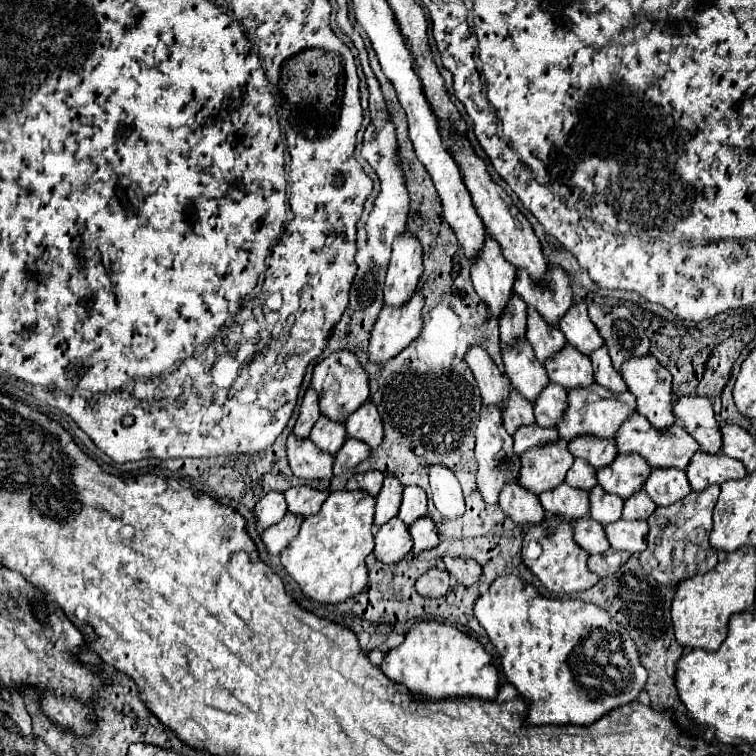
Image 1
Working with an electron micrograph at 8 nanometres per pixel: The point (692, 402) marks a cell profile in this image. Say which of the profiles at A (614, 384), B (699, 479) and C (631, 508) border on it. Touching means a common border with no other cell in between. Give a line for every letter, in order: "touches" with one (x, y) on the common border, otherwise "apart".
A: apart
B: touches (708, 452)
C: apart

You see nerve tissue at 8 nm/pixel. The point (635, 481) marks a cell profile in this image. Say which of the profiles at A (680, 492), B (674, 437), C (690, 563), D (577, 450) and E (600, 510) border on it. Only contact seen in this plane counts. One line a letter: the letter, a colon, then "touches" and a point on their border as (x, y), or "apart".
A: touches (647, 479)
B: touches (640, 457)
C: apart
D: touches (610, 464)
E: touches (610, 492)

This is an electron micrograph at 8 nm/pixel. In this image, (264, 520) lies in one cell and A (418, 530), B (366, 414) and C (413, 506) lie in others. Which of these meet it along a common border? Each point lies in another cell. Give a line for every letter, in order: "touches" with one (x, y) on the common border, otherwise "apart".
A: apart
B: apart
C: apart

